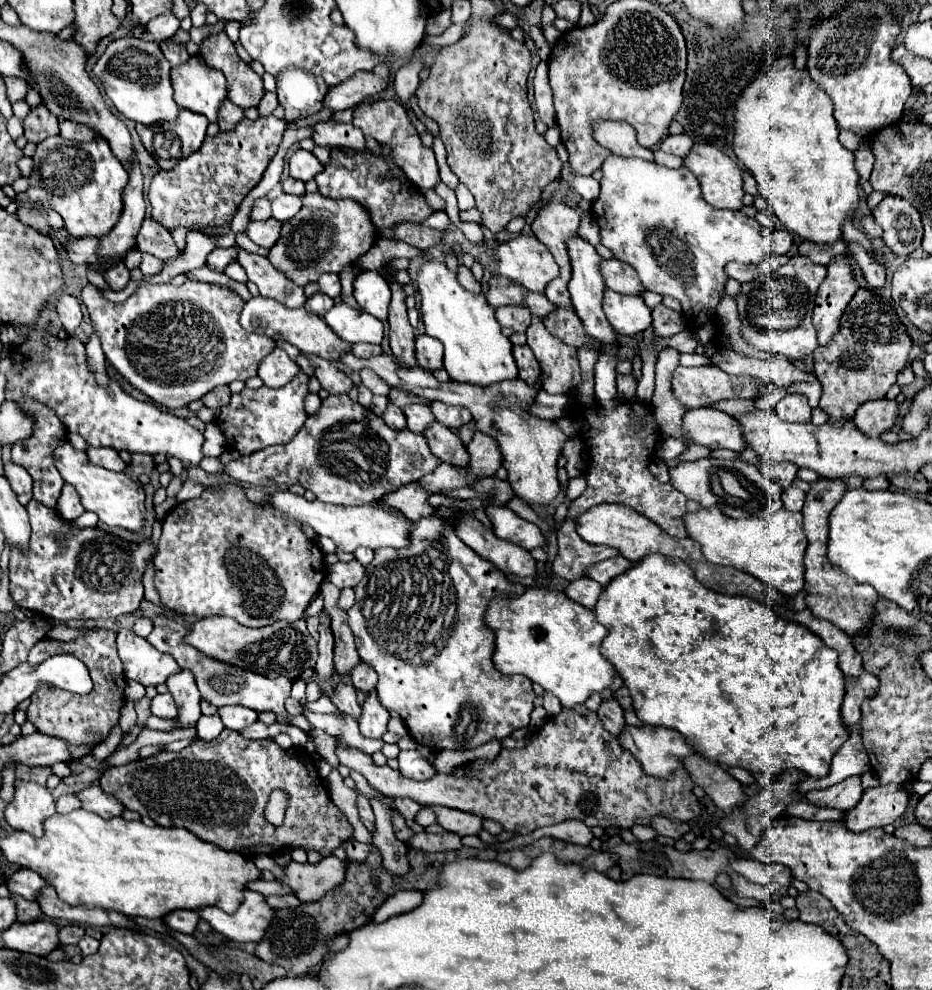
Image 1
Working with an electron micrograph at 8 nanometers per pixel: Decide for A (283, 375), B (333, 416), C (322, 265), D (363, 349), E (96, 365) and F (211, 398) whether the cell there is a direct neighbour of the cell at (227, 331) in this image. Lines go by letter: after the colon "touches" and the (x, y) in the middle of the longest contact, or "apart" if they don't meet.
A: touches (263, 358)
B: apart
C: apart
D: apart
E: touches (101, 346)
F: touches (214, 388)

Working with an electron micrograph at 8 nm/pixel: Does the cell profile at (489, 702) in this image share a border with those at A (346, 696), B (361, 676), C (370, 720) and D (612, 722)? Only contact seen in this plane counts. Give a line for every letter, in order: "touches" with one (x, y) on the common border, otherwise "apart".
A: apart
B: touches (373, 670)
C: touches (380, 702)
D: apart

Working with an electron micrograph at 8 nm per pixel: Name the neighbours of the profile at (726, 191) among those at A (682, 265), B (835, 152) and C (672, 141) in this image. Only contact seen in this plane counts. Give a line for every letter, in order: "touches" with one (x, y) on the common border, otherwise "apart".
A: touches (702, 194)
B: touches (739, 163)
C: touches (689, 151)

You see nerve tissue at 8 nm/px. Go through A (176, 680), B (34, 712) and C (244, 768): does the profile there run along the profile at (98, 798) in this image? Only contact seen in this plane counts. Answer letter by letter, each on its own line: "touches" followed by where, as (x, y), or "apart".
A: apart
B: apart
C: touches (112, 795)

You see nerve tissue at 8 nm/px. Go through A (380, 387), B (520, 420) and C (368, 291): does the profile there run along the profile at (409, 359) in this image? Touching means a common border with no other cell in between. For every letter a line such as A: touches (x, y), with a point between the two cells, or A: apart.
A: apart
B: touches (402, 364)
C: touches (390, 294)

